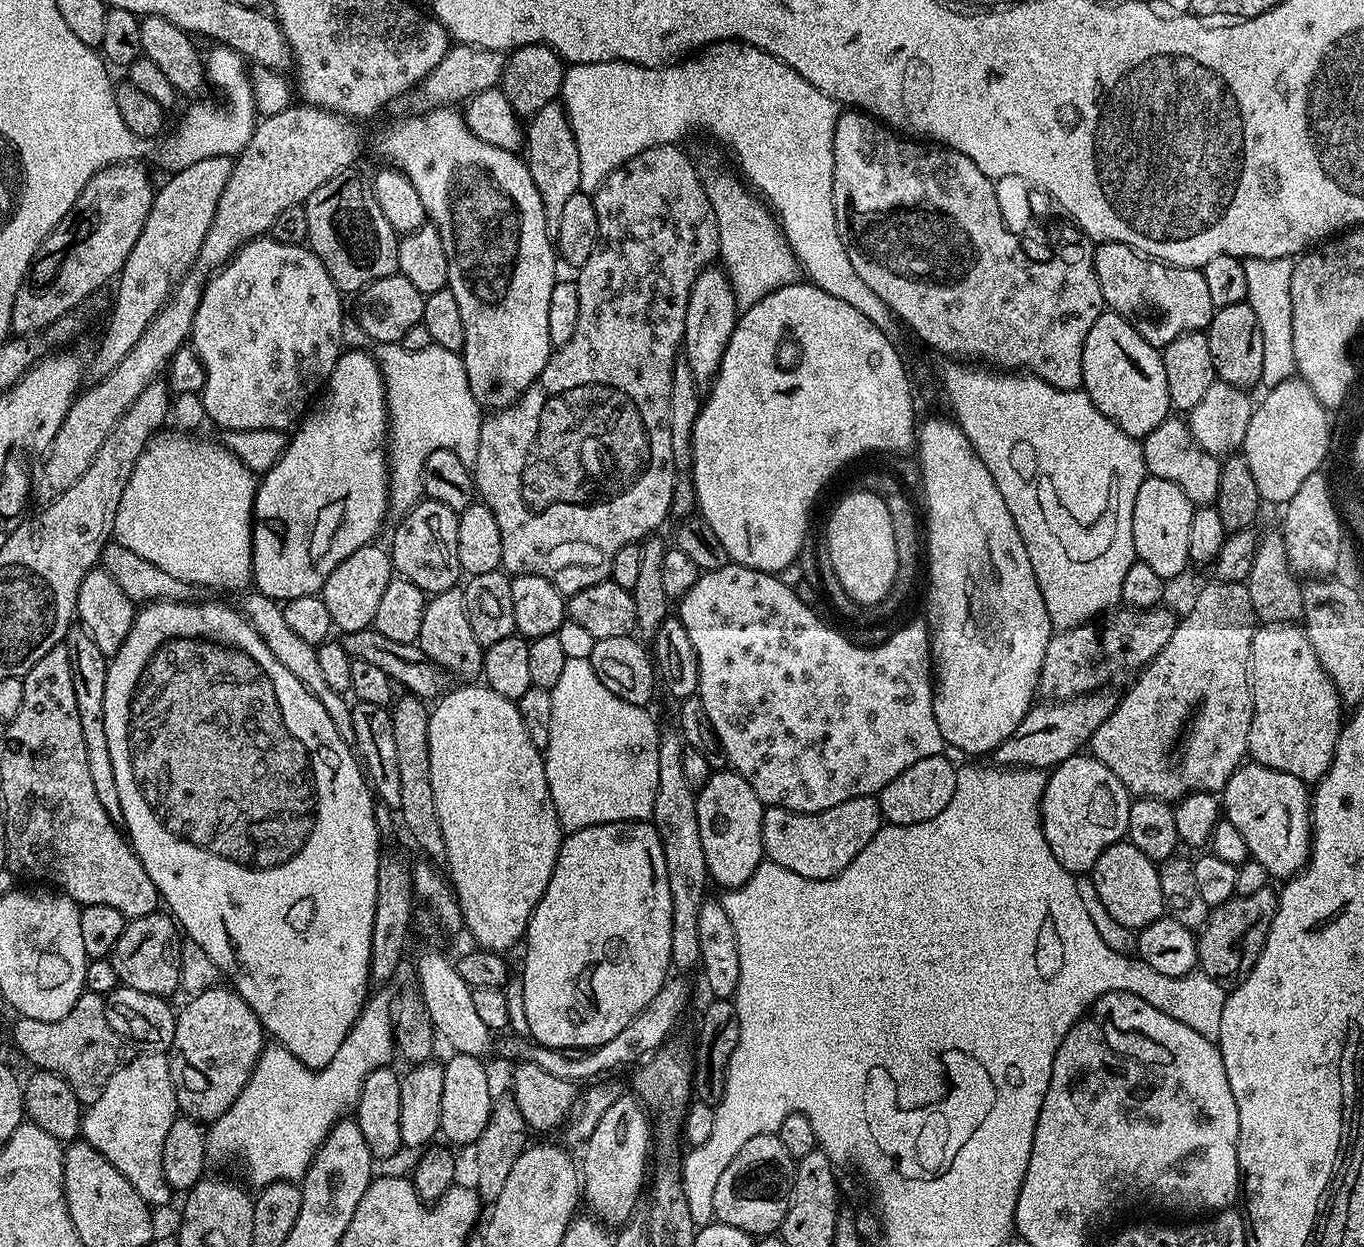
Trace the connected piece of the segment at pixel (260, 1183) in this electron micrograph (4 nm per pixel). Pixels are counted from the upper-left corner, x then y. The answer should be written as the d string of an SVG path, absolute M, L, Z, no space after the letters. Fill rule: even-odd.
M369 999L356 1025L348 1032L348 1037L338 1046L338 1054L325 1068L307 1068L290 1050L275 1042L269 1043L258 1058L248 1084L242 1094L231 1101L218 1119L207 1129L208 1152L213 1158L236 1159L248 1175L247 1183L259 1190L274 1182L290 1180L298 1182L310 1166L320 1144L328 1137L330 1130L340 1120L345 1119L360 1103L360 1091L366 1078L374 1070L391 1065L394 1057L394 1016L392 1008L384 1000Z

